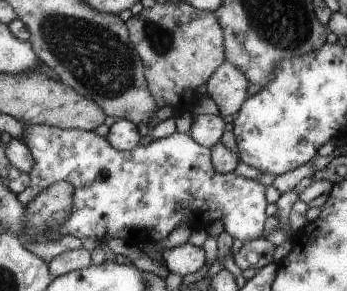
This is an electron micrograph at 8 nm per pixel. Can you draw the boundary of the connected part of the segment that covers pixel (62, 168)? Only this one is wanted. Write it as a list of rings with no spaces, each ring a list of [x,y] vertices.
[[[23,124],[21,143],[27,147],[32,165],[28,172],[28,185],[17,196],[20,205],[29,204],[41,191],[58,182],[69,183],[72,188],[71,213],[64,223],[56,228],[48,227],[44,233],[46,239],[55,242],[63,236],[73,235],[93,238],[100,242],[117,238],[126,244],[140,247],[146,243],[163,240],[175,227],[187,225],[193,231],[205,229],[211,223],[219,221],[223,232],[241,242],[258,239],[262,235],[266,219],[265,186],[255,179],[237,177],[235,173],[219,174],[214,171],[210,159],[210,149],[198,145],[185,133],[176,131],[163,139],[151,141],[145,147],[135,147],[130,151],[116,151],[105,138],[94,132],[82,130],[61,130],[44,124]]]

